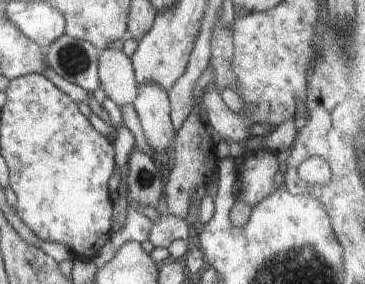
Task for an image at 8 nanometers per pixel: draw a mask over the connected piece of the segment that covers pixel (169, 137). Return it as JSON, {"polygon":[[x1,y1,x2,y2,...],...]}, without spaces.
{"polygon":[[156,81,144,83,139,87,133,108,138,114,150,149,167,154,168,148,174,144,177,131,171,117,169,92]]}

